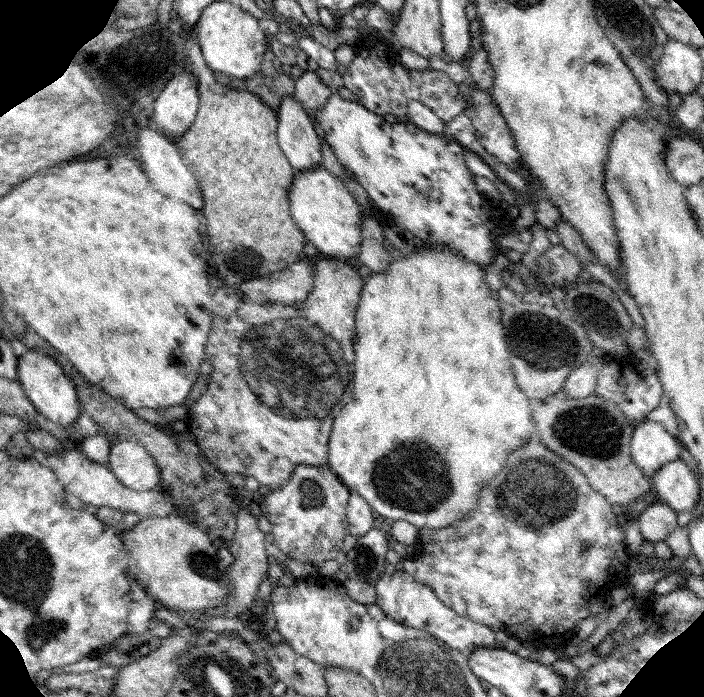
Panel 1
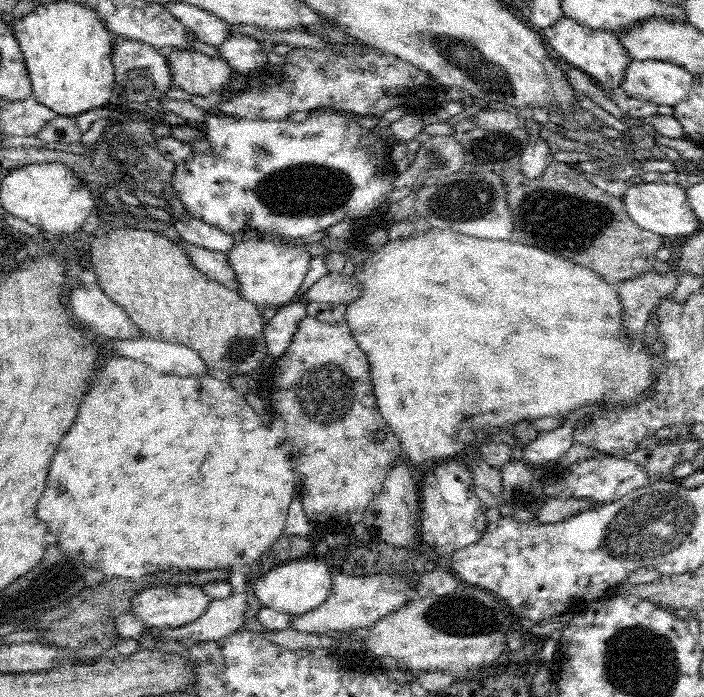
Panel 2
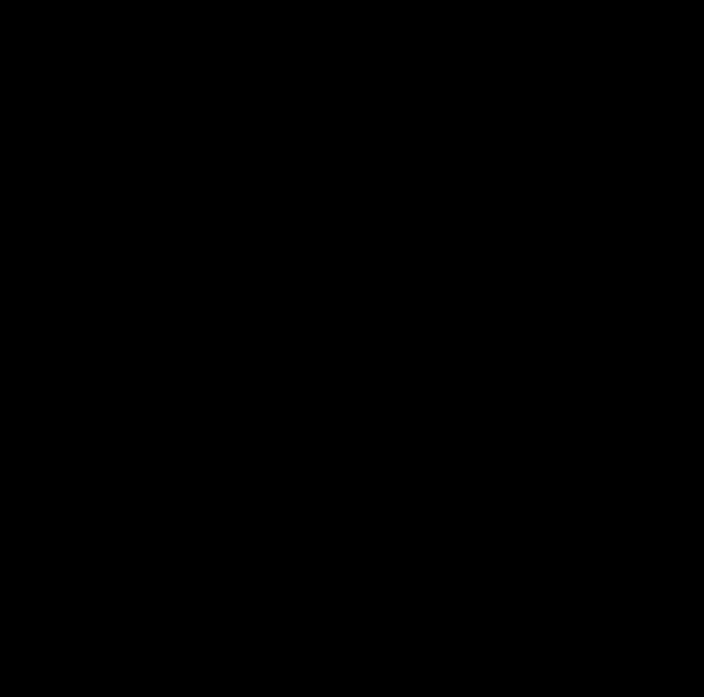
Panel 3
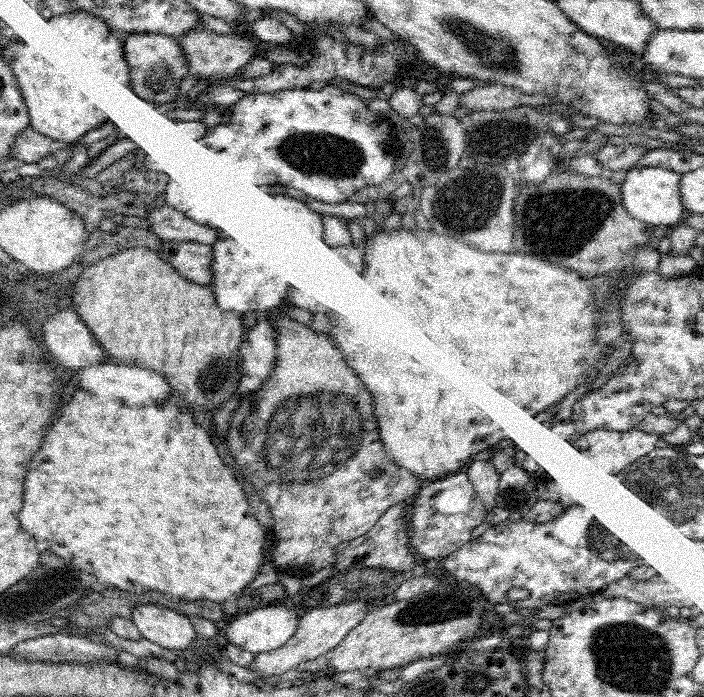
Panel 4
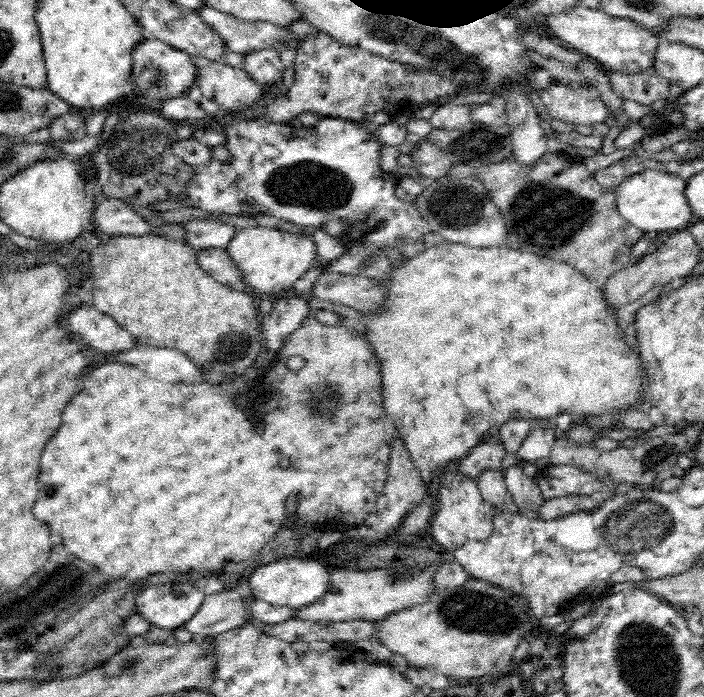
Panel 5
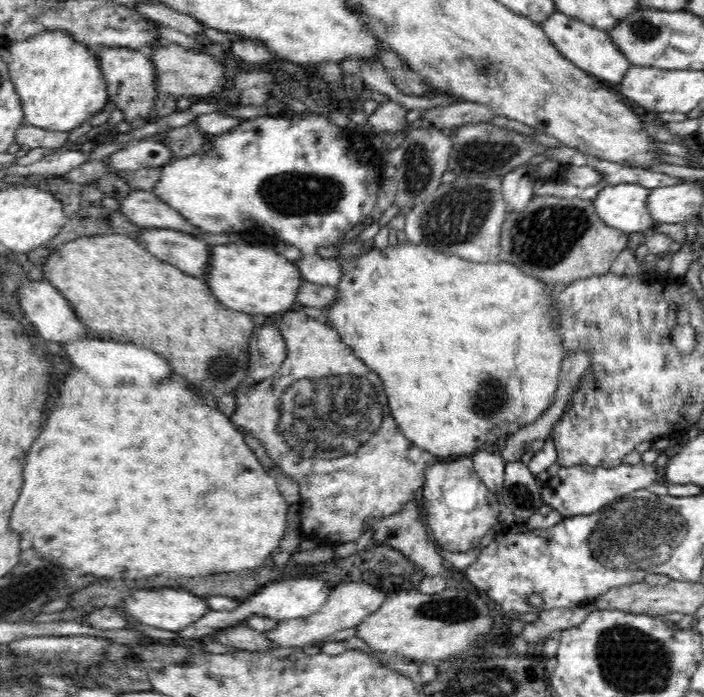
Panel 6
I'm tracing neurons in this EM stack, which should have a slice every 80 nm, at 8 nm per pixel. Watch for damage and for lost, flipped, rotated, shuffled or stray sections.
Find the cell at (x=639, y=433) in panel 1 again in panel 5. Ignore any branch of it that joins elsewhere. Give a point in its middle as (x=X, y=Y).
(x=654, y=200)

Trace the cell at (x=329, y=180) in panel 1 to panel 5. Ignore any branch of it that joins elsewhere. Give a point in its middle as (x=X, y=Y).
(x=274, y=261)

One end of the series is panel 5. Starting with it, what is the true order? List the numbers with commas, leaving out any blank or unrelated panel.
5, 2, 4, 6, 1

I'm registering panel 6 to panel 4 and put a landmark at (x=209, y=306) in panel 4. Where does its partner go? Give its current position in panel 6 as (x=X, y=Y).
(x=218, y=300)

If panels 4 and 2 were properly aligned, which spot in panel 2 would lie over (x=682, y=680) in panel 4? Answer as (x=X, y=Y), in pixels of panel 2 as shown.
(x=683, y=684)

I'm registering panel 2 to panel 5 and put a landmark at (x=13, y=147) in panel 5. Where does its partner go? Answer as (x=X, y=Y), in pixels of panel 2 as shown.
(x=8, y=145)

